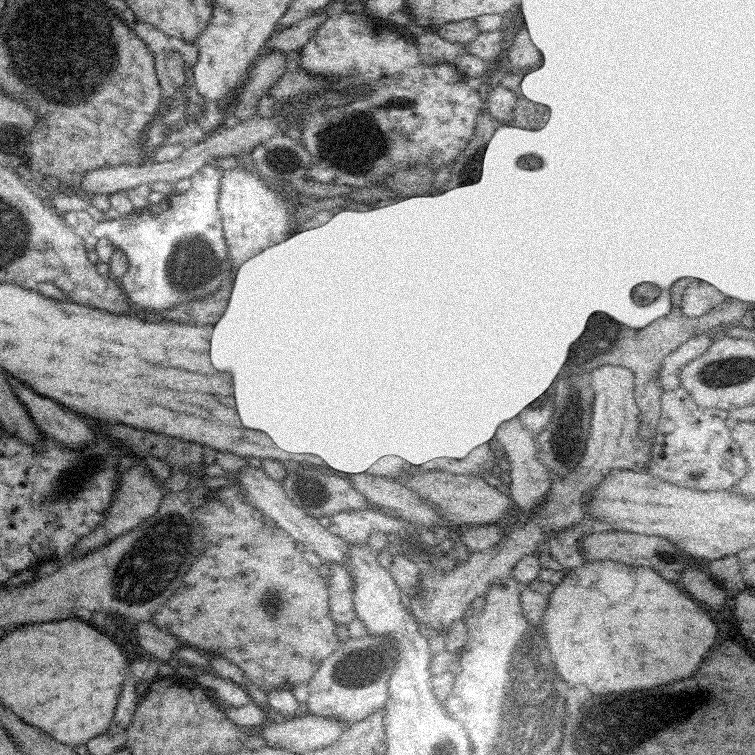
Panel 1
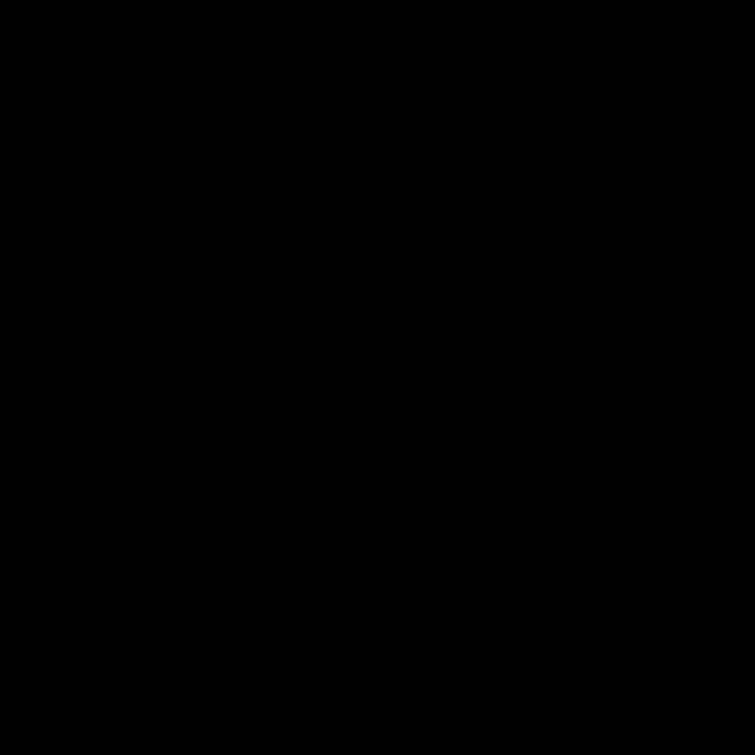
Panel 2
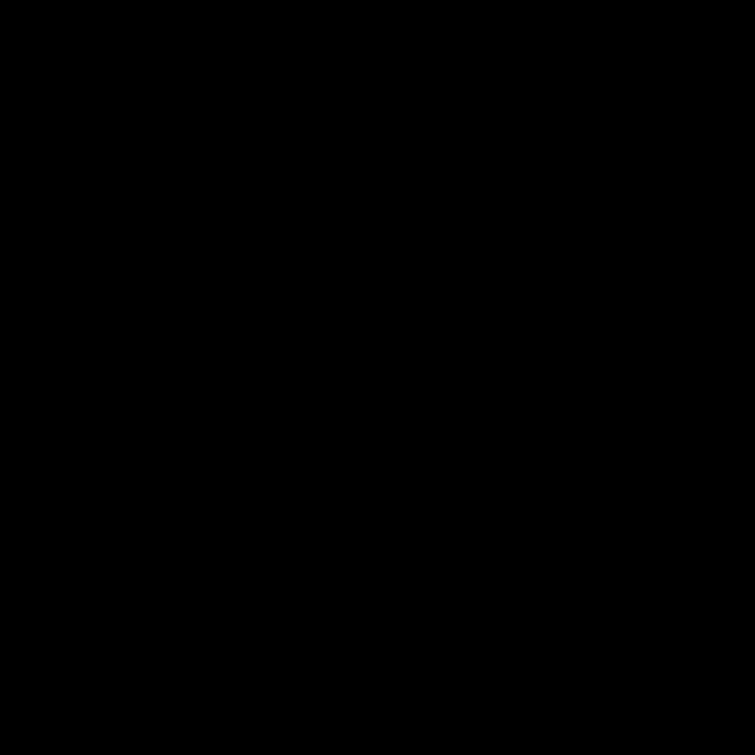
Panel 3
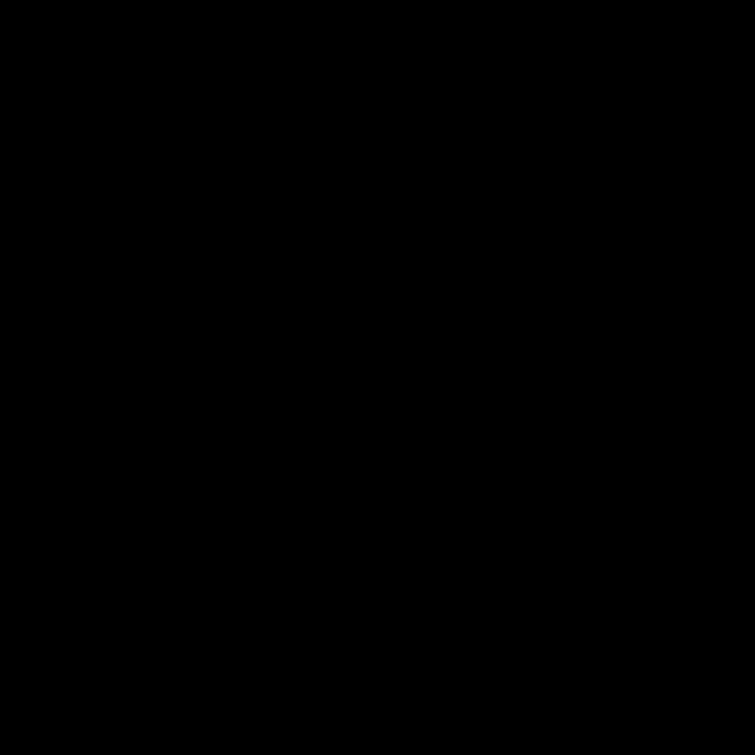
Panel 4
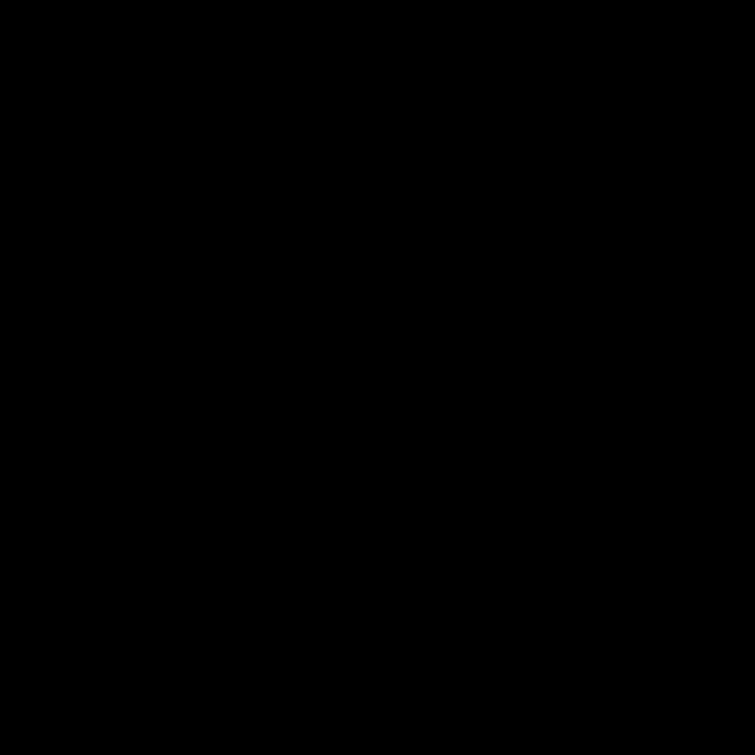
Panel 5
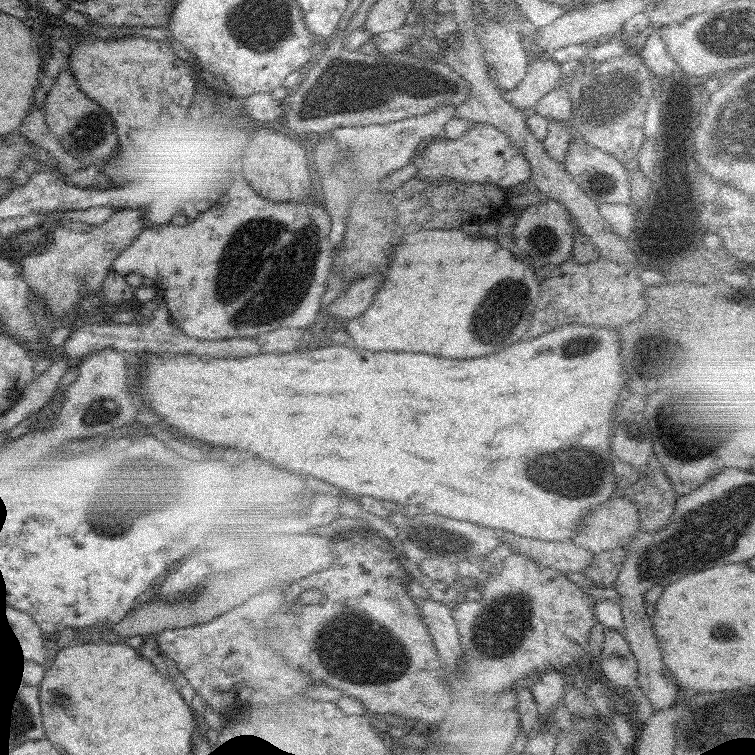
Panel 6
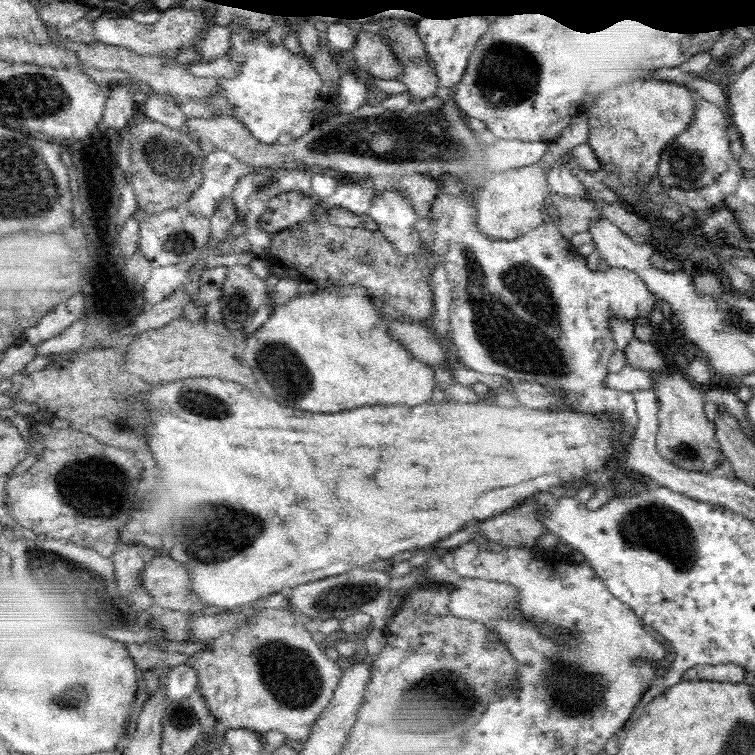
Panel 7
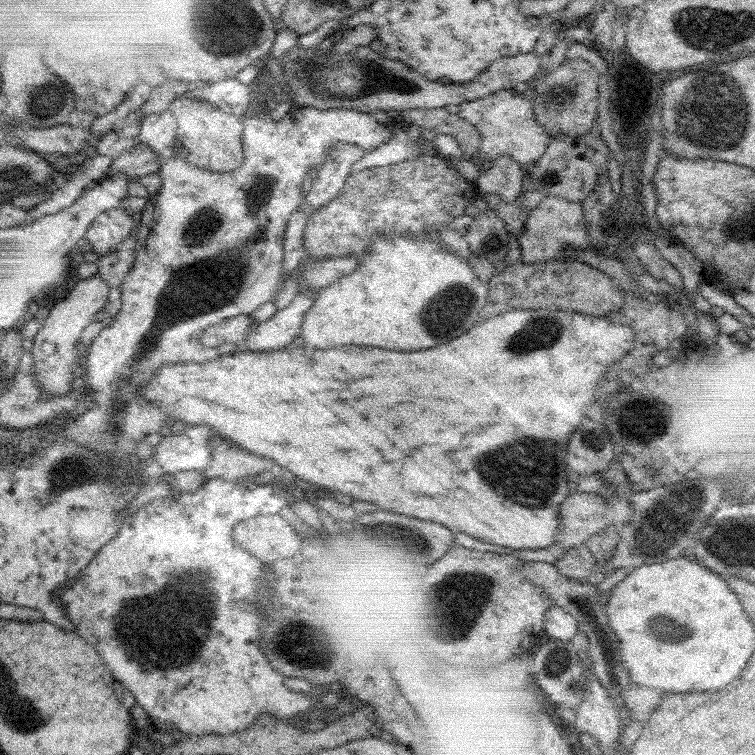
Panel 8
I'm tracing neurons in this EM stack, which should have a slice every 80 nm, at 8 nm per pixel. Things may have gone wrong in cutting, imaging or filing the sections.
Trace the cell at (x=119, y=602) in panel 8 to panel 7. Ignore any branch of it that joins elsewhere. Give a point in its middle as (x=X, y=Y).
(x=570, y=696)

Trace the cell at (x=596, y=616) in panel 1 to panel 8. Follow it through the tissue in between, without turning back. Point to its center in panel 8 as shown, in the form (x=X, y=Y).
(x=679, y=628)

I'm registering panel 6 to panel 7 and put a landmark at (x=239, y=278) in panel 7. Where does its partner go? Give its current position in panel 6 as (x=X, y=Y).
(x=544, y=220)

